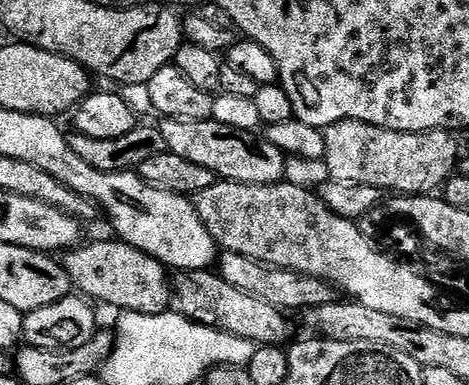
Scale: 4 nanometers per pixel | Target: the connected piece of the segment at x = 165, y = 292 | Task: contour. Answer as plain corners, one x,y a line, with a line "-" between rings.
119,238
111,239
96,240
93,244
84,242
63,253
62,263
68,272
68,277
72,280
73,289
77,293
83,294
89,301
105,300
106,303
113,304
116,310
142,312
144,314
169,311
173,307
172,284
168,281
169,269
158,263
150,254
124,243
123,240

